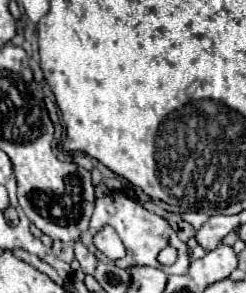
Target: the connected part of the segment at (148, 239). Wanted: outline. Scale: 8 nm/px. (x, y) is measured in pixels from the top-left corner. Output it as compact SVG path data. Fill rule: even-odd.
M113 191L106 197L100 197L96 199L96 209L94 209L94 215L92 215L92 221L90 221L90 229L80 237L80 241L100 259L100 261L108 261L108 257L104 253L100 253L94 245L94 235L98 231L102 231L106 225L114 227L114 231L118 233L118 237L122 239L124 247L126 247L126 255L122 259L116 261L118 267L134 267L134 265L150 265L150 267L158 267L162 269L166 275L184 275L188 271L188 265L190 265L190 255L188 255L188 247L186 243L182 243L178 237L176 237L176 231L170 227L170 223L156 215L156 213L150 213L146 211L140 203L136 203L134 199L124 193L123 191ZM164 247L174 247L178 251L178 259L174 265L162 265L158 261L158 253L164 249Z

